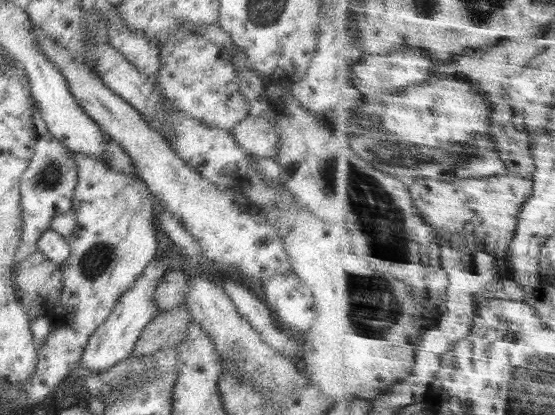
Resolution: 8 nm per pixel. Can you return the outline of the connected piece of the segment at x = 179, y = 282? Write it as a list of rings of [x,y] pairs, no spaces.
[[[169,270],[165,272],[162,280],[155,288],[155,302],[159,303],[161,311],[169,311],[175,307],[183,305],[183,300],[187,296],[189,284],[189,274]]]

